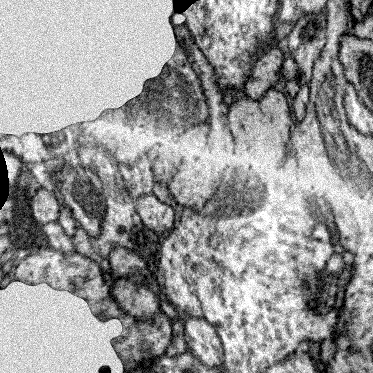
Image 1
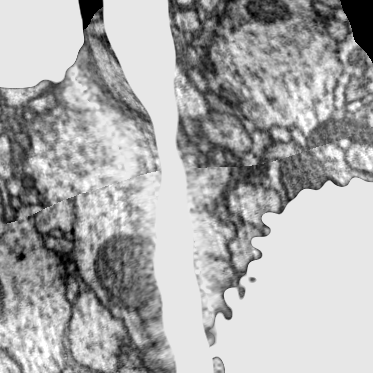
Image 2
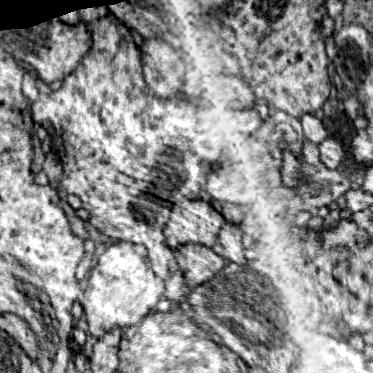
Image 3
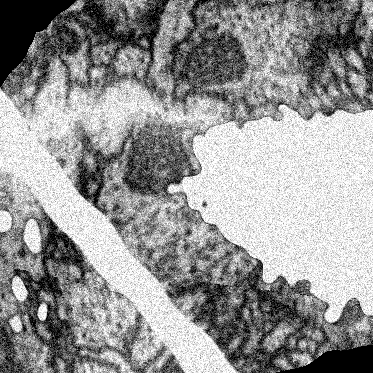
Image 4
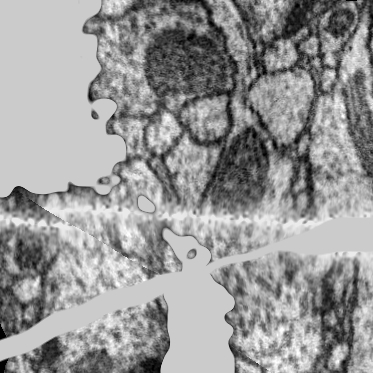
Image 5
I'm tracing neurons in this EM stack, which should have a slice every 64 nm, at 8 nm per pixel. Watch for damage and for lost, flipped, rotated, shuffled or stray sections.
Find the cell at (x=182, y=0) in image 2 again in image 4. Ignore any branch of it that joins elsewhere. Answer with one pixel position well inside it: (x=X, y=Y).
(x=281, y=362)

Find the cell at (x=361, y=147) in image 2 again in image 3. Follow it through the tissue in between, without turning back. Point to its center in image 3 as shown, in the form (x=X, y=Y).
(x=331, y=155)

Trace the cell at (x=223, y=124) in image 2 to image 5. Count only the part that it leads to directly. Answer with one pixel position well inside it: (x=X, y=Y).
(x=133, y=240)

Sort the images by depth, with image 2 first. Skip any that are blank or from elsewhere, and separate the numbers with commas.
2, 4, 5, 1, 3

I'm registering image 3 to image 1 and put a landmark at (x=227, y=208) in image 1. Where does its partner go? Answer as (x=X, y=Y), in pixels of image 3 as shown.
(x=152, y=199)

